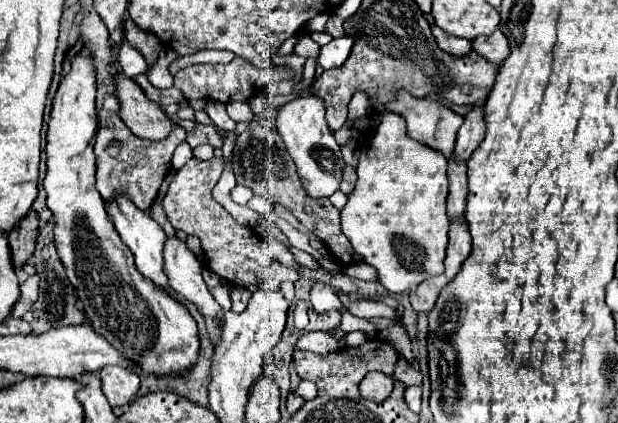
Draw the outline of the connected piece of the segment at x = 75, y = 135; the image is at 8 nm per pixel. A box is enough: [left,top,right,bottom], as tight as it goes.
[42,51,200,375]

